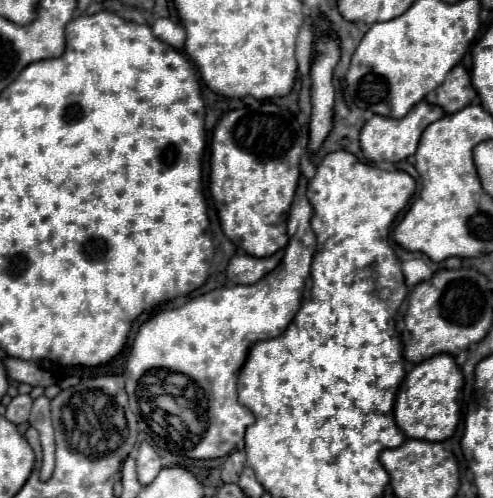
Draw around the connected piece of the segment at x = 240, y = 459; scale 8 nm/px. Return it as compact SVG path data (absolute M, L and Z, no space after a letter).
M234 450L222 466L222 480L224 482L238 482L238 476L244 468L244 462L246 462L246 454L240 450Z

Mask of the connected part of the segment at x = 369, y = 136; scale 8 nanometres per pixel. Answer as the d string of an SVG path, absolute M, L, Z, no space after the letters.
M426 100L418 102L404 118L400 120L394 120L394 118L384 118L384 116L372 116L362 132L360 132L360 146L362 146L362 152L366 154L368 160L372 162L380 162L380 160L390 160L390 162L402 162L406 160L408 156L412 156L418 148L418 142L420 142L420 136L424 132L424 128L428 124L432 124L434 120L442 118L444 116L444 110L440 106L434 106L434 104L428 104Z

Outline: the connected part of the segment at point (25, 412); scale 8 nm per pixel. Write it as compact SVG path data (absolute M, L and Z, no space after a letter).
M18 394L6 408L6 420L10 420L12 424L28 422L30 408L32 408L32 398L28 394Z

